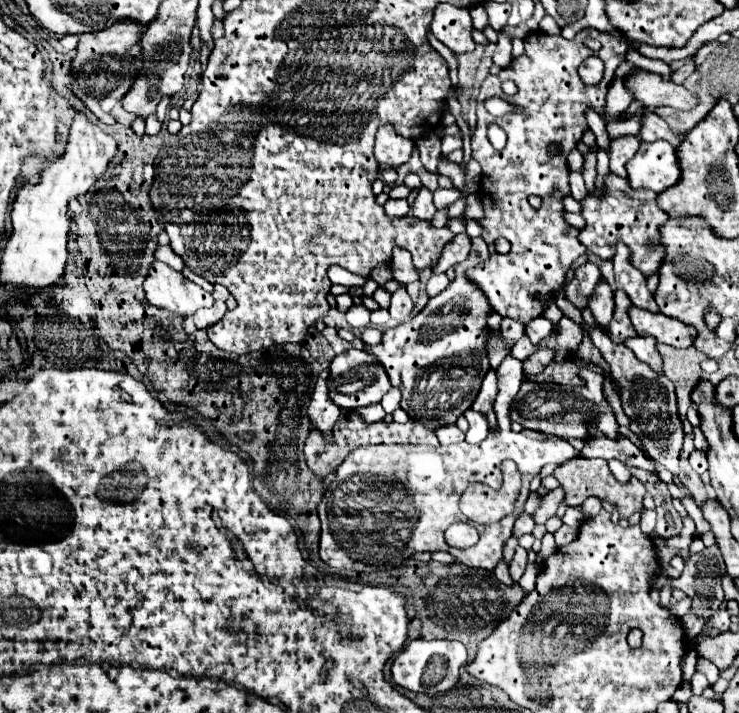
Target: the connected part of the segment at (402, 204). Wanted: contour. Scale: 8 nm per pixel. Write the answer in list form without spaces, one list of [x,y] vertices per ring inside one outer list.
[[[388,200],[384,204],[384,210],[388,216],[400,218],[400,216],[406,216],[410,212],[410,204],[408,204],[408,200]]]

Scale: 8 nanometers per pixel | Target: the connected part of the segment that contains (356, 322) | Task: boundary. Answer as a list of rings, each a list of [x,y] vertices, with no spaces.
[[[363,304],[356,306],[352,306],[348,312],[346,312],[346,320],[348,320],[348,324],[350,327],[365,327],[370,322],[371,311],[366,308]]]

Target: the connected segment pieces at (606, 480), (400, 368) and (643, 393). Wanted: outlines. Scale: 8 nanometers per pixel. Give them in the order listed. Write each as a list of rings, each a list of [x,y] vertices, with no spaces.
[[[578,456],[578,458],[570,460],[570,462],[560,464],[554,470],[554,476],[558,478],[558,482],[562,484],[562,488],[566,492],[566,498],[564,500],[568,502],[568,506],[580,506],[588,496],[598,496],[600,500],[608,500],[608,502],[616,504],[618,510],[620,510],[620,514],[624,518],[630,518],[630,514],[634,510],[640,510],[642,508],[642,498],[646,494],[644,484],[638,478],[634,478],[634,476],[626,484],[618,482],[612,476],[612,472],[608,470],[606,460],[602,460],[602,458],[582,458],[582,456]]]
[[[472,238],[470,256],[456,266],[456,278],[446,290],[430,298],[430,314],[424,308],[410,322],[384,332],[380,346],[366,346],[384,364],[392,386],[400,388],[400,408],[430,430],[456,422],[472,406],[482,378],[490,368],[486,342],[490,338],[488,318],[494,310],[490,310],[490,302],[486,302],[482,290],[466,278],[466,270],[488,260],[490,252],[486,242]]]
[[[598,326],[588,328],[588,336],[590,336],[592,344],[600,350],[602,358],[610,364],[610,372],[612,372],[614,380],[622,386],[622,392],[620,392],[622,408],[624,408],[626,416],[630,416],[630,420],[634,420],[630,430],[640,436],[648,454],[656,462],[660,462],[664,468],[668,468],[674,474],[675,484],[688,494],[689,491],[678,480],[678,454],[682,450],[684,432],[682,432],[682,424],[680,424],[680,418],[678,418],[674,384],[666,376],[660,376],[660,374],[652,372],[648,368],[648,364],[638,362],[634,352],[630,348],[626,348],[624,344],[616,346],[608,338],[608,334],[604,334],[604,330],[598,330]]]

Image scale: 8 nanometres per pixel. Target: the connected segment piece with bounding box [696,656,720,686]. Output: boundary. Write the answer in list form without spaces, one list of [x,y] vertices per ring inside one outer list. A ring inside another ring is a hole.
[[[698,656],[698,660],[696,660],[696,670],[702,672],[702,674],[708,678],[710,686],[712,686],[712,684],[718,680],[718,676],[720,676],[720,670],[718,670],[710,660],[706,660],[706,658],[702,658],[702,656]]]

